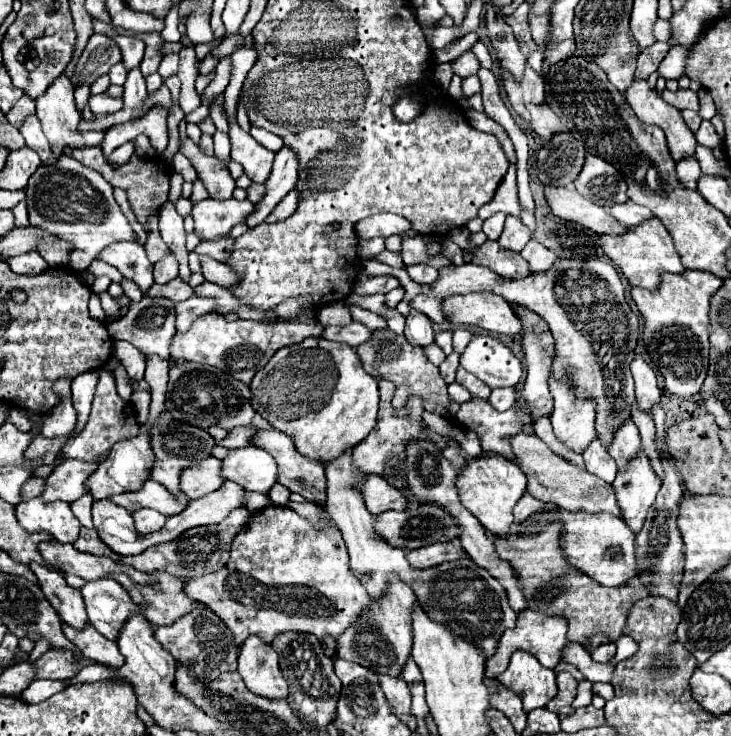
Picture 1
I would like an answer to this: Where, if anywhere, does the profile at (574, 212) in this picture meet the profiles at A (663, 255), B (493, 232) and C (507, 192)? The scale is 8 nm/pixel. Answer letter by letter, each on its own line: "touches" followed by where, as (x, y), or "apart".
A: touches (614, 234)
B: apart
C: apart

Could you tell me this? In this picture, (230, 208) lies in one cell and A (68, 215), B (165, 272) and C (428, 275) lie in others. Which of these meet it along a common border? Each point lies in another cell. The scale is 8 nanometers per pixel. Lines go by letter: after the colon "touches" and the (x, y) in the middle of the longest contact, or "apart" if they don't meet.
A: apart
B: apart
C: apart

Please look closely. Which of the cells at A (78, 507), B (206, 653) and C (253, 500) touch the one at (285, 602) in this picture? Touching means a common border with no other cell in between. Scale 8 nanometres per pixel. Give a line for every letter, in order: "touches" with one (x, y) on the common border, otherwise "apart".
A: apart
B: touches (224, 623)
C: touches (261, 509)

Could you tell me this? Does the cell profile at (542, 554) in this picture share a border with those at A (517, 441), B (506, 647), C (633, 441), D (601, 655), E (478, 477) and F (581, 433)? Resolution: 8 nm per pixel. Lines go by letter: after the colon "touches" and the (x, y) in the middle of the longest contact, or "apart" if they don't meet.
A: touches (542, 500)
B: touches (553, 615)
C: apart
D: touches (600, 645)
E: touches (512, 520)
F: apart

